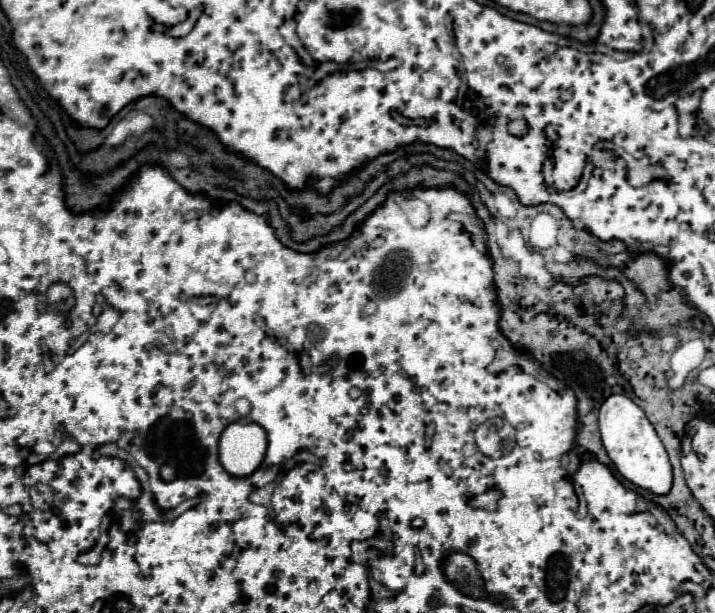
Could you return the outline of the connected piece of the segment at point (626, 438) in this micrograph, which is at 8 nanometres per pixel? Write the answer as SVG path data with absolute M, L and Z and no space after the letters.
M612 394L600 406L598 420L604 448L616 470L640 488L648 488L654 494L666 494L672 484L672 466L662 448L662 440L656 436L656 430L642 408L638 408L628 396Z

